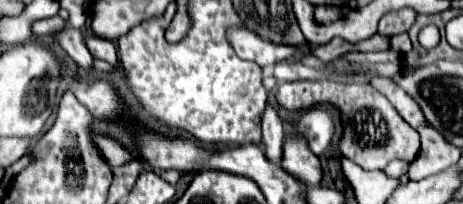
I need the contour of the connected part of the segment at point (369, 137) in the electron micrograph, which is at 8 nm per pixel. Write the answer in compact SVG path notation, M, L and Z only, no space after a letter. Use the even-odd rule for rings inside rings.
M323 79L323 81L291 81L283 83L277 93L277 101L293 111L293 109L309 109L315 103L331 103L341 109L343 119L343 139L339 143L341 153L361 165L363 169L385 169L389 161L393 159L405 159L413 161L421 148L420 136L415 129L411 129L408 123L397 111L391 107L391 103L385 99L377 101L371 99L371 90L377 96L377 92L369 83L353 83L353 81L335 81L335 79Z

